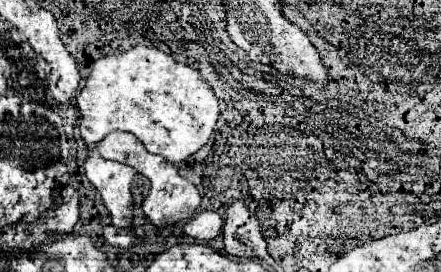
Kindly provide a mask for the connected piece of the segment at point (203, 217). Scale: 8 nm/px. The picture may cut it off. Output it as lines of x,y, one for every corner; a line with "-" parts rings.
200,211
182,229
184,229
184,235
188,235
192,239
210,241
210,239
214,239
220,233
222,219
214,211

